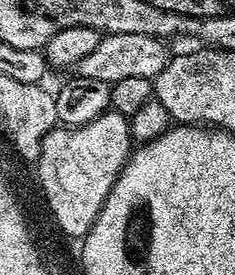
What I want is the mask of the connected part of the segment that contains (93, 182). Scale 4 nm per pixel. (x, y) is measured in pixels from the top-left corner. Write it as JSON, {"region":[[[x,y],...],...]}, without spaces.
{"region":[[[106,110],[97,120],[80,126],[56,125],[45,136],[37,169],[43,198],[55,205],[55,219],[61,220],[74,233],[84,235],[97,220],[121,168],[133,149],[131,123],[128,115]]]}

